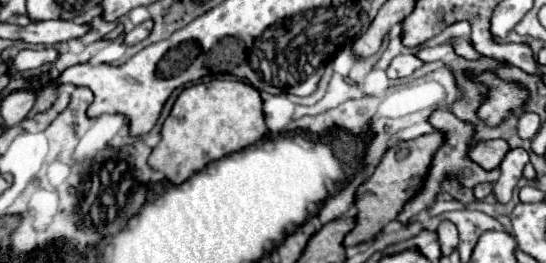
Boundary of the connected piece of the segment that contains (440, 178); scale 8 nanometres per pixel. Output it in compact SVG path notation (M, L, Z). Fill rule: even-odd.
M436 110L436 112L432 114L430 122L432 122L440 132L444 132L446 144L444 144L444 146L438 150L438 154L434 156L432 168L430 168L430 172L428 172L428 178L426 178L424 186L422 186L422 192L418 192L418 196L414 196L414 200L410 200L410 204L406 204L406 208L404 208L404 210L400 212L400 216L396 218L398 222L408 222L410 218L414 218L414 216L418 216L420 212L428 210L428 208L436 202L438 194L442 192L442 182L444 182L446 178L458 178L458 182L460 182L464 188L474 188L476 184L482 184L482 182L494 184L494 182L498 180L498 170L486 172L484 168L480 168L478 164L474 164L474 162L470 160L470 156L468 156L468 154L470 154L472 140L474 140L474 134L476 134L476 130L474 130L474 126L472 126L470 122L464 122L464 120L456 118L456 116L454 116L452 112L448 112L448 110Z

